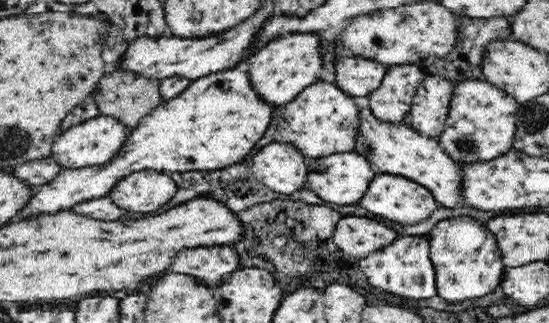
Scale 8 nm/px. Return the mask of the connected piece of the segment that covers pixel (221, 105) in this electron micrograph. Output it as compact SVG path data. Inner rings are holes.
M226 70L216 74L199 78L190 83L190 86L178 98L170 102L161 103L148 116L145 116L133 129L128 130L128 134L117 153L109 158L104 164L98 166L87 166L83 169L60 170L54 178L49 179L42 186L33 189L32 194L16 211L18 220L32 220L42 214L56 214L60 210L68 210L78 202L100 198L102 194L110 192L121 178L139 170L155 170L169 174L171 172L186 172L195 170L218 170L218 168L228 168L234 164L240 164L254 144L262 138L268 122L270 122L270 112L272 108L264 104L251 89L248 73L240 70Z

